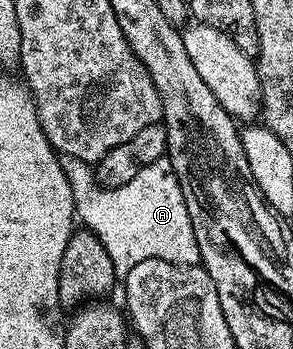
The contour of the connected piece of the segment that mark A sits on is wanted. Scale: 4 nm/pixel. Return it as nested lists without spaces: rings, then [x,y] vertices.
[[[71,155],[61,156],[64,177],[68,177],[68,185],[72,185],[74,210],[81,226],[90,231],[104,249],[108,249],[108,257],[114,262],[115,276],[125,277],[132,269],[145,259],[170,261],[182,266],[195,266],[201,262],[199,246],[192,232],[192,221],[188,216],[187,203],[184,201],[183,190],[180,189],[176,173],[171,167],[169,156],[162,156],[140,169],[139,173],[129,182],[127,188],[105,188],[96,185],[96,171],[93,166],[80,161]]]

